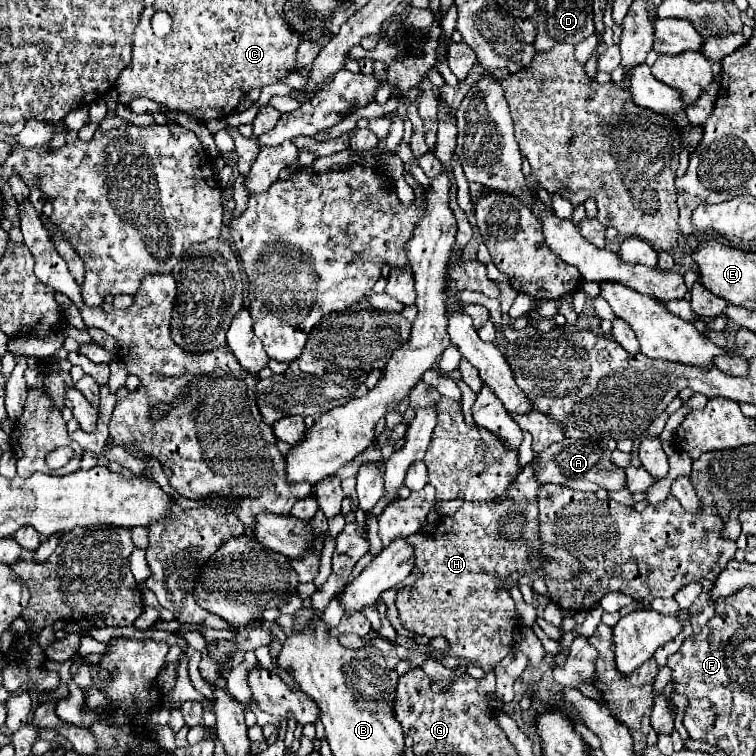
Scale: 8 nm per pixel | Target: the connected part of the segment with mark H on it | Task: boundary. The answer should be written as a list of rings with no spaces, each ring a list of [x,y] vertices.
[[[529,463],[529,465],[517,475],[517,479],[513,481],[511,491],[509,491],[509,497],[507,497],[503,503],[463,503],[461,509],[459,509],[455,515],[441,519],[441,523],[437,525],[437,529],[435,529],[431,535],[429,535],[429,533],[427,533],[427,535],[415,533],[415,535],[409,537],[409,543],[415,547],[415,561],[417,561],[413,573],[415,573],[415,575],[421,575],[421,577],[417,579],[417,583],[415,583],[411,589],[401,589],[401,591],[397,593],[395,605],[397,605],[397,609],[399,609],[401,623],[403,623],[405,629],[409,629],[409,631],[413,631],[413,633],[417,633],[417,635],[425,635],[425,637],[429,637],[429,639],[433,639],[433,637],[445,637],[445,639],[449,641],[449,651],[447,651],[447,653],[435,653],[435,655],[433,655],[435,661],[441,661],[441,659],[447,657],[447,655],[455,655],[455,657],[463,657],[463,659],[467,659],[469,663],[475,663],[475,665],[483,667],[483,665],[497,665],[503,657],[507,657],[507,655],[513,651],[513,629],[515,629],[515,625],[517,625],[517,611],[515,611],[515,601],[513,601],[511,595],[509,595],[509,589],[499,587],[499,581],[501,581],[503,577],[517,581],[513,575],[519,575],[519,577],[521,577],[521,575],[525,575],[525,573],[539,573],[539,571],[533,571],[533,567],[529,565],[527,547],[535,547],[535,549],[542,548],[542,551],[547,551],[547,553],[550,551],[550,555],[553,553],[553,549],[559,549],[558,546],[539,543],[537,491],[539,491],[539,485],[537,485],[537,479],[533,477],[533,469],[531,469],[531,463]]]

